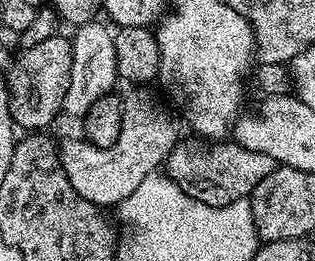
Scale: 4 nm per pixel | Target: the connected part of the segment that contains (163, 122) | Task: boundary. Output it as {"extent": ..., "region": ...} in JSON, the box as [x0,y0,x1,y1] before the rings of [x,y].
{"extent":[59,88,180,202],"region":[[[144,88],[129,89],[123,95],[123,133],[111,147],[92,146],[85,138],[76,136],[59,143],[61,163],[68,166],[70,178],[82,194],[96,202],[120,202],[136,187],[142,176],[163,165],[162,154],[168,154],[178,143],[180,136],[176,124],[168,112],[169,107],[146,92]]]}

